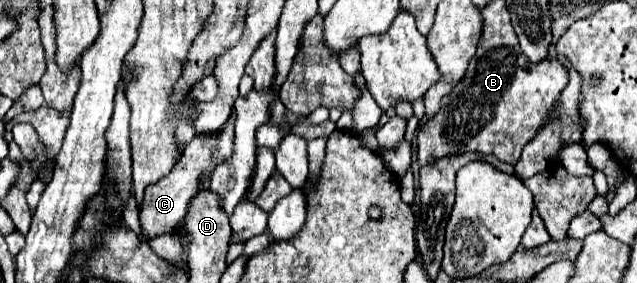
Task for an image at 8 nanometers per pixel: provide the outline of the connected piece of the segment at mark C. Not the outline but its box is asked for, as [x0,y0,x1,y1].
[140,109,236,237]

